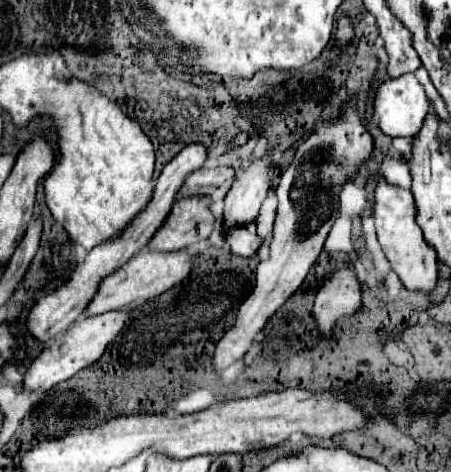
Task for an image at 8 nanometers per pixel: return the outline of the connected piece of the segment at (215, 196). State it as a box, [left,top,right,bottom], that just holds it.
[182,166,234,216]

